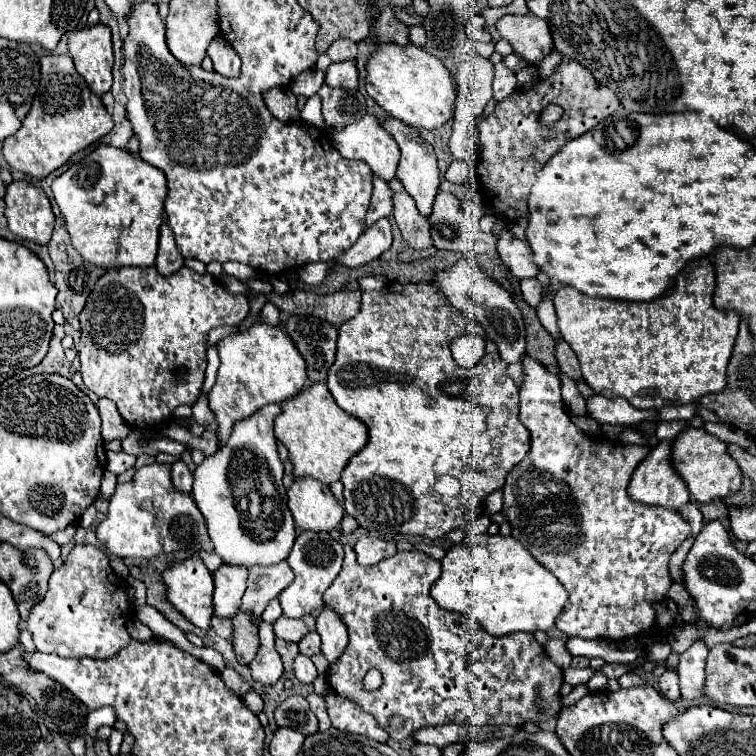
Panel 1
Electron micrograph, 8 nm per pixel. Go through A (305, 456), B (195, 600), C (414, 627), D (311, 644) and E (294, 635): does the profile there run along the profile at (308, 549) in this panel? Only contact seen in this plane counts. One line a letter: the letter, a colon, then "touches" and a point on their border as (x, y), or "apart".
A: apart
B: apart
C: touches (335, 577)
D: apart
E: touches (296, 617)

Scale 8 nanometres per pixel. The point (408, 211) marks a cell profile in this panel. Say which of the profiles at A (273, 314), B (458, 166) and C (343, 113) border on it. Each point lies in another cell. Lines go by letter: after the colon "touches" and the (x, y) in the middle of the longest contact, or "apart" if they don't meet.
A: apart
B: apart
C: apart

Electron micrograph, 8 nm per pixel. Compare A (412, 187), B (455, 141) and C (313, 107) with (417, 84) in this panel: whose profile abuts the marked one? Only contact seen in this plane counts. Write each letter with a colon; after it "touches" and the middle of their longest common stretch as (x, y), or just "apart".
A: touches (404, 122)
B: touches (455, 97)
C: apart

